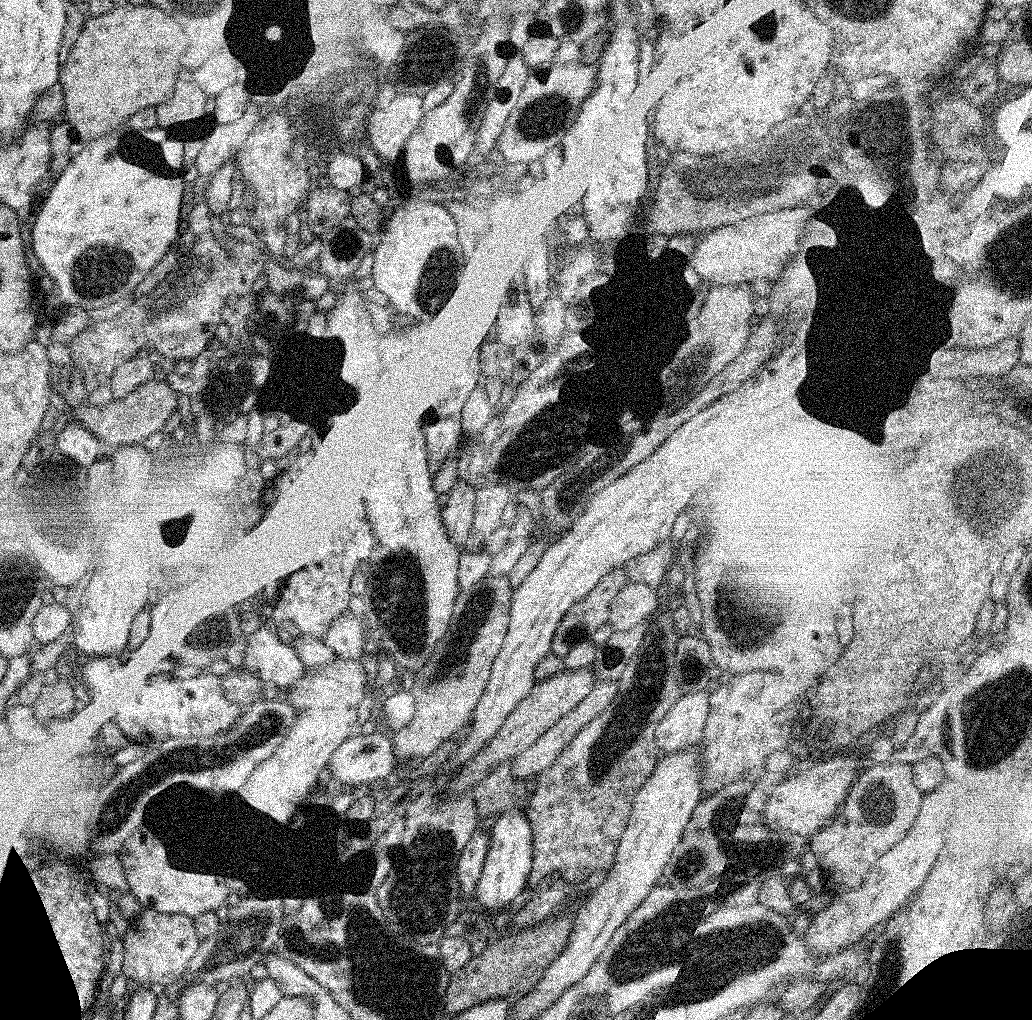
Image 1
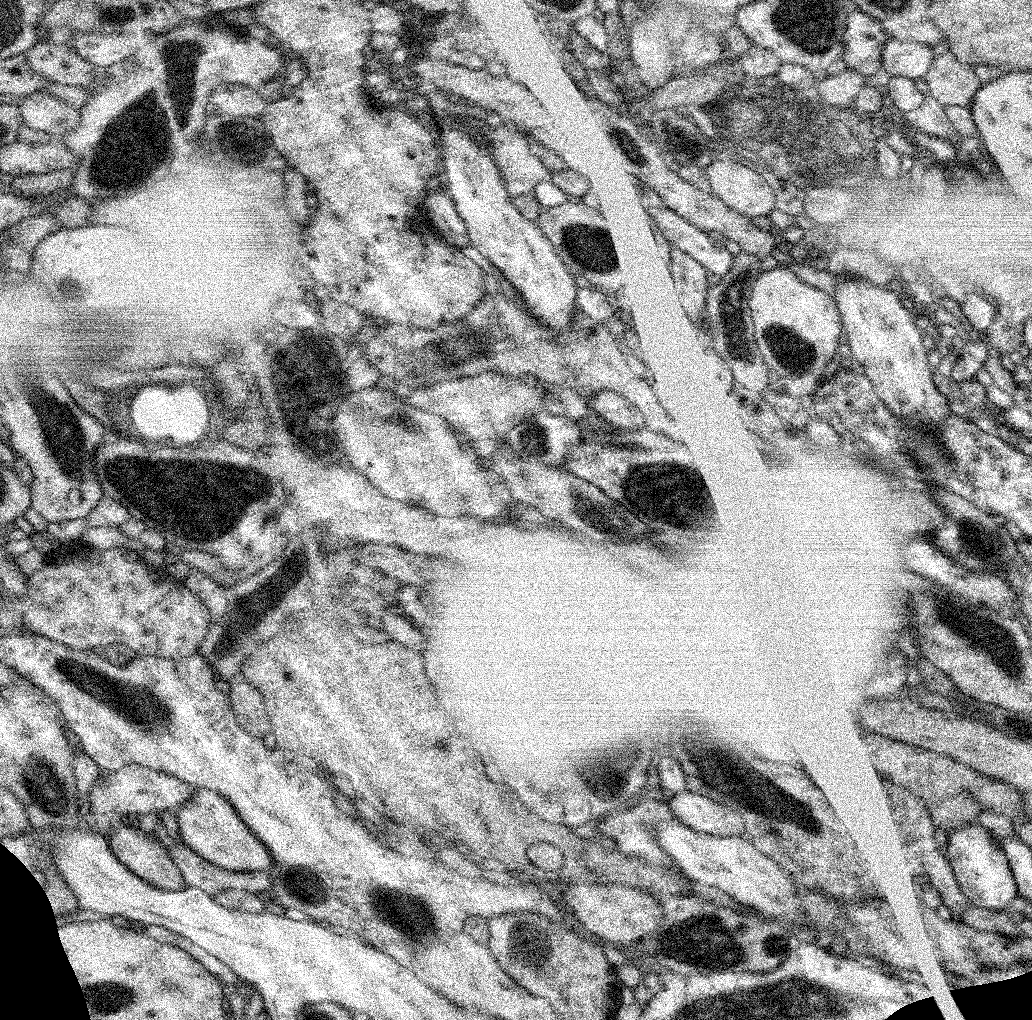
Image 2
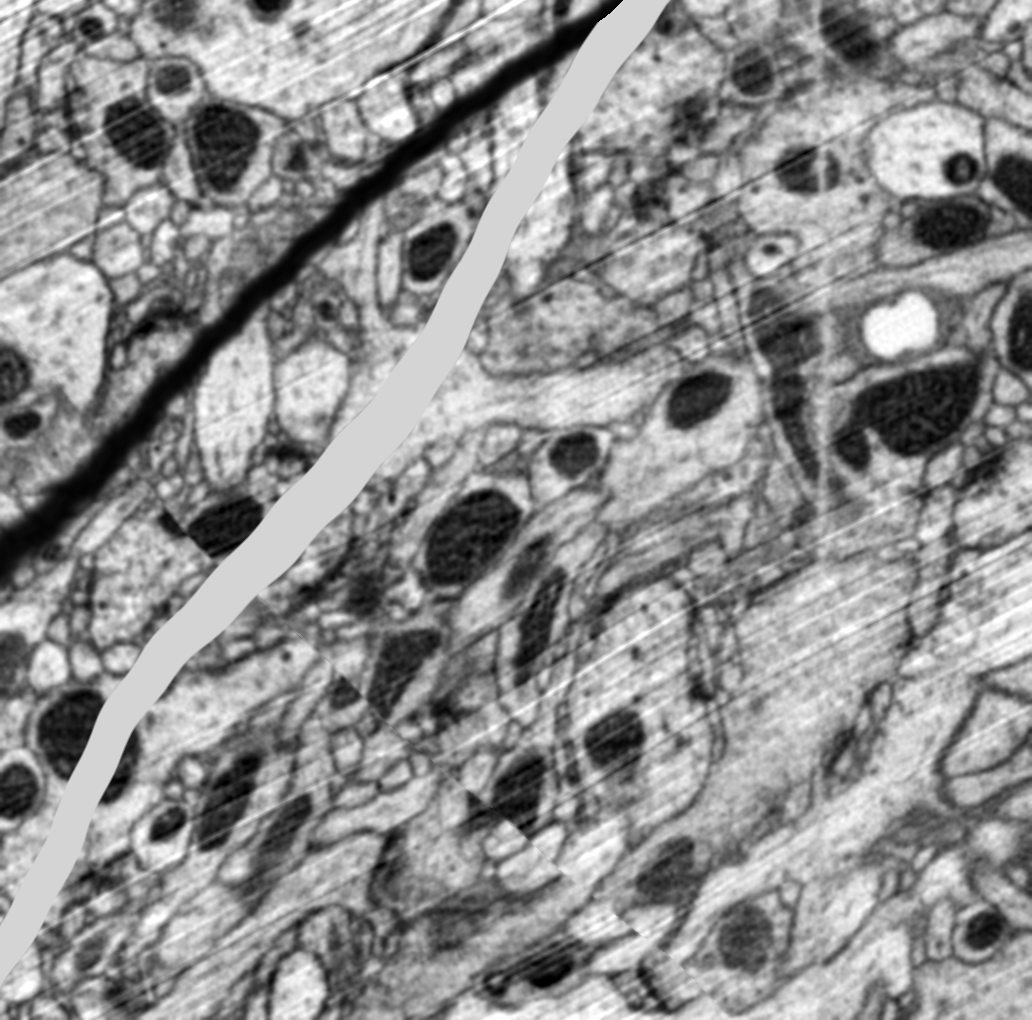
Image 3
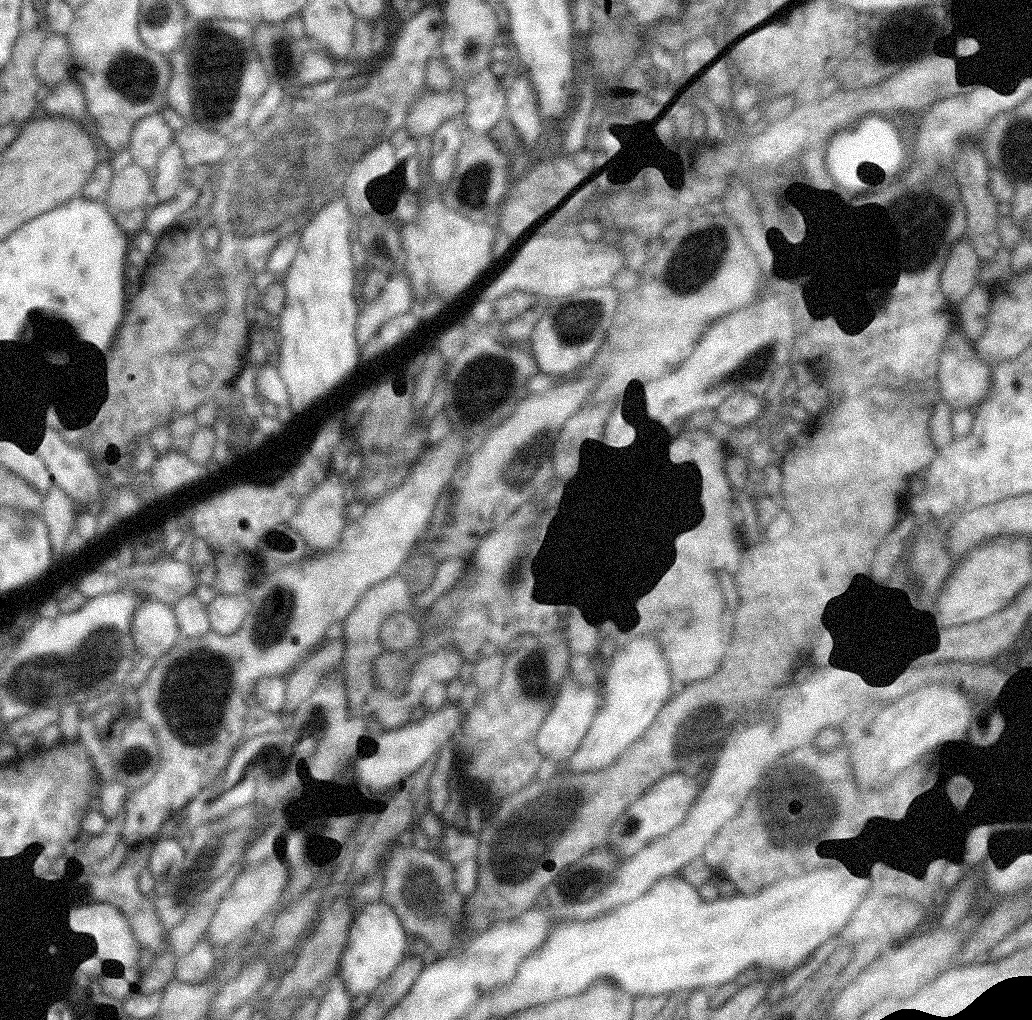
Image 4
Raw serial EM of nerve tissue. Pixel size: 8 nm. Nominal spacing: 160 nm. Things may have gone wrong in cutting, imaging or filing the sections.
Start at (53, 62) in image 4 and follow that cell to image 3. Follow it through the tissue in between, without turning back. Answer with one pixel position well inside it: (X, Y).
(50, 74)

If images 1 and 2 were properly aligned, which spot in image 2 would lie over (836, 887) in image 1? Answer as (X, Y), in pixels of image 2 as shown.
(602, 1002)

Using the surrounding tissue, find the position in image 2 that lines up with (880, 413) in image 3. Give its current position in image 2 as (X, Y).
(240, 494)

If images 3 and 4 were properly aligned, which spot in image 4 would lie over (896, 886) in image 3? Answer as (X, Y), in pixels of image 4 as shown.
(940, 732)

